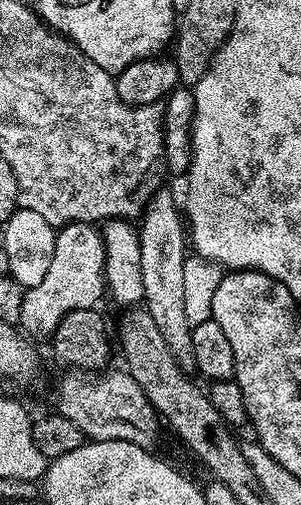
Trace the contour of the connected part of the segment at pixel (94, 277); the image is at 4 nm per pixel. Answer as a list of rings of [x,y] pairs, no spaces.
[[[72,222],[68,226],[59,227],[56,231],[54,256],[50,259],[46,277],[25,289],[20,326],[29,335],[50,336],[58,328],[62,316],[72,310],[93,309],[97,305],[96,301],[102,296],[104,298],[106,294],[104,256],[101,231],[95,225]]]

